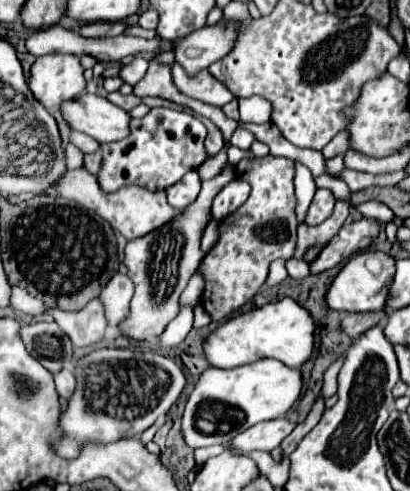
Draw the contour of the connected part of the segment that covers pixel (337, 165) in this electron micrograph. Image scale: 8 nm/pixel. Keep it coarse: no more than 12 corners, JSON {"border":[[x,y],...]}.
{"border":[[342,154],[326,160],[326,174],[338,178],[346,166]]}

